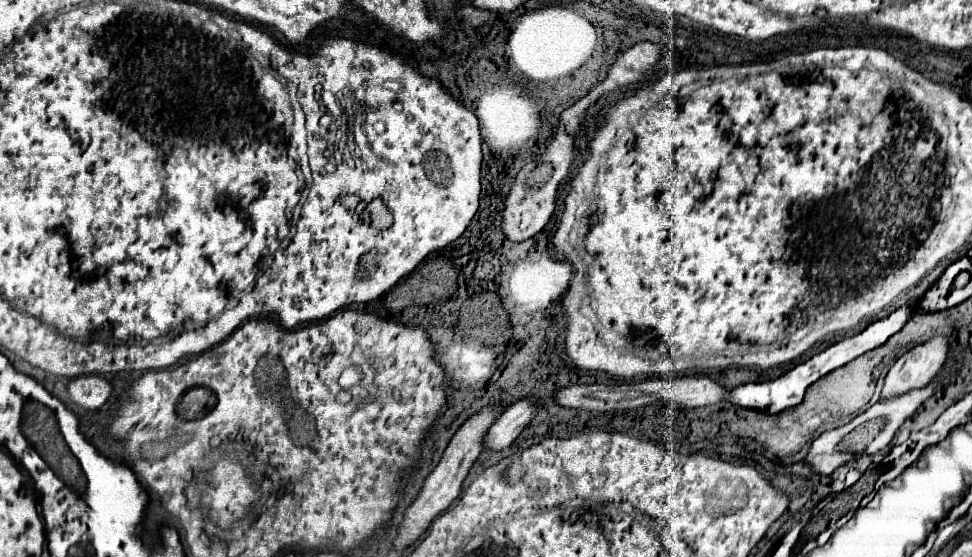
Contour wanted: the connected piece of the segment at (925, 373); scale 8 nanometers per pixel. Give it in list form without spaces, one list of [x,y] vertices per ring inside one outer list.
[[[945,336],[929,338],[923,344],[907,350],[889,370],[881,398],[903,394],[911,388],[921,388],[931,382],[931,378],[941,370],[947,360],[949,340]]]

